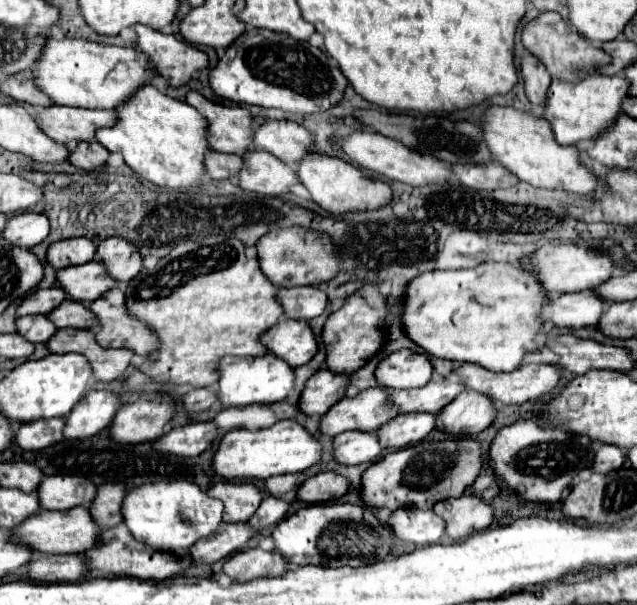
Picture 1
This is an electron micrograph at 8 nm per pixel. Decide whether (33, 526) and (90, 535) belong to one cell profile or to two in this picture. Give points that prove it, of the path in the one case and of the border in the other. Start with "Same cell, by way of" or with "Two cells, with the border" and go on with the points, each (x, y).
Same cell, by way of (87, 530)

